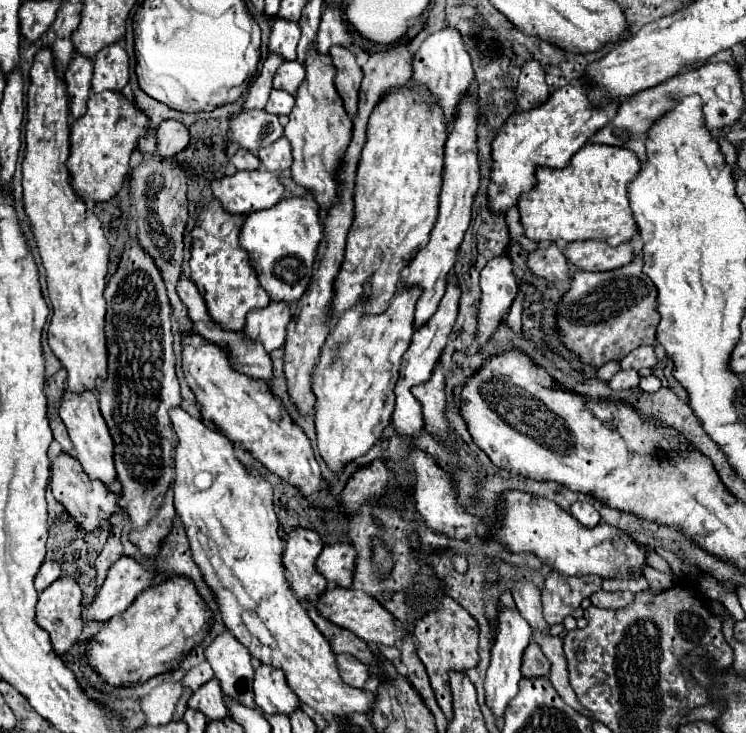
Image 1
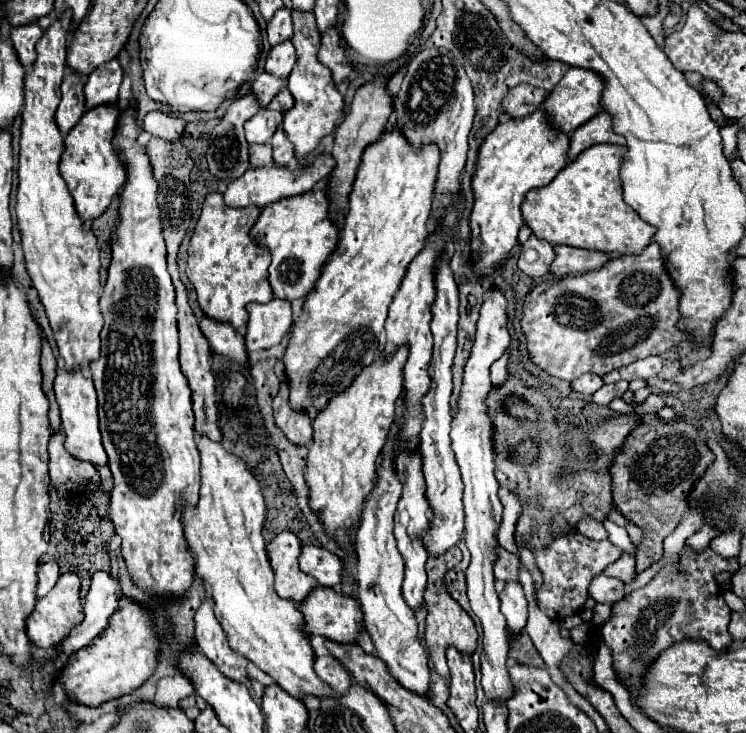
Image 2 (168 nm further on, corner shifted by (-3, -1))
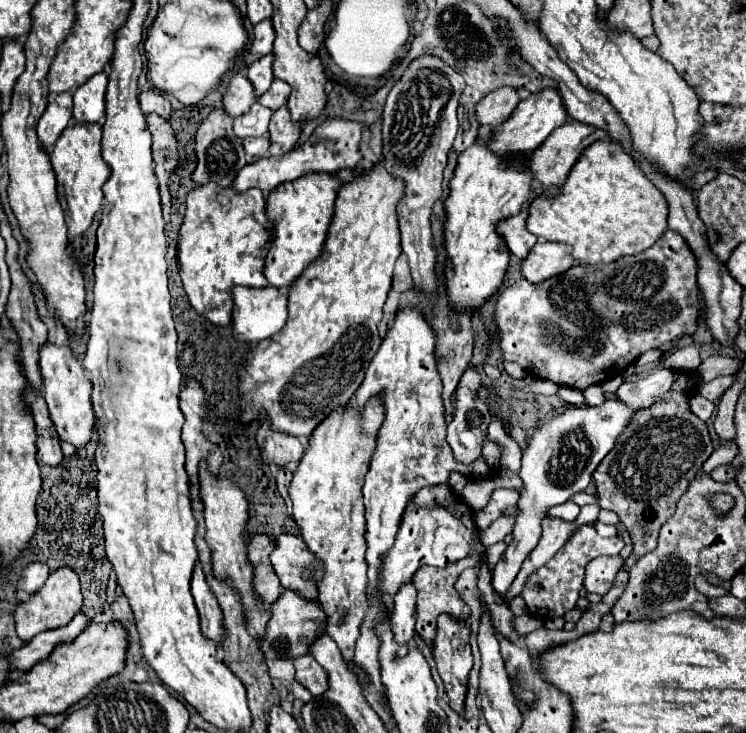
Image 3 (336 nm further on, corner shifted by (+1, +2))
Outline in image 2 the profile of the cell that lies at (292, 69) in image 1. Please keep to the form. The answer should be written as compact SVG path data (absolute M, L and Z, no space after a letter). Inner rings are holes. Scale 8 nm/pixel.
M261 73L261 75L257 75L255 81L251 83L251 89L249 89L249 91L257 95L257 101L261 103L261 107L267 107L269 101L273 99L273 95L275 95L281 87L285 87L285 85L287 85L287 79L277 79L277 77L269 75L269 73Z

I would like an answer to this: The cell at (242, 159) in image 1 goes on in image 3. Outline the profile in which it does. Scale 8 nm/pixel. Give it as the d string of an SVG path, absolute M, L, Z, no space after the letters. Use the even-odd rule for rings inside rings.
M245 138L245 152L251 154L253 158L263 158L269 154L269 138Z

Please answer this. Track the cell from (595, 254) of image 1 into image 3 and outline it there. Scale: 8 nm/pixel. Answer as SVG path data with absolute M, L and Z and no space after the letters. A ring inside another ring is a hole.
M539 240L525 258L521 272L529 282L543 282L547 278L553 278L557 274L563 274L575 264L575 258L571 254L569 244L561 242L545 242Z

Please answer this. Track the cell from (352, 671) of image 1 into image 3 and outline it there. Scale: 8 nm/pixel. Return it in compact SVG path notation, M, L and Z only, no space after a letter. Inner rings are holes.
M305 654L305 656L295 658L295 668L297 668L295 678L307 690L311 690L315 696L317 694L325 694L329 690L327 672L325 672L325 668L321 668L321 664L317 664L317 660L311 654Z

